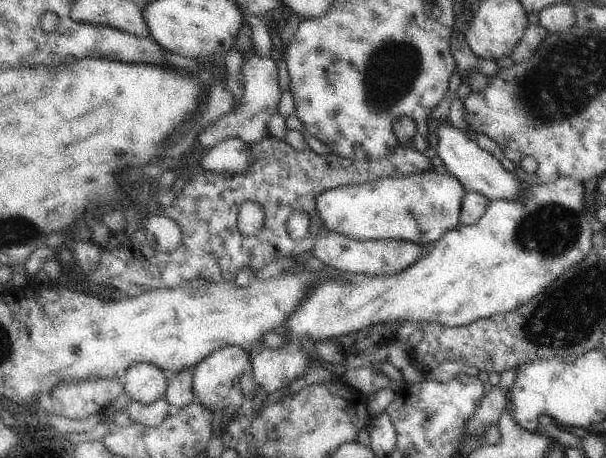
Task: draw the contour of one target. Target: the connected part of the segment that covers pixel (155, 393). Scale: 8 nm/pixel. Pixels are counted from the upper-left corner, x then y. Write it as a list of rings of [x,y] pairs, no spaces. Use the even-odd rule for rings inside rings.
[[[135,364],[122,377],[123,392],[133,401],[149,405],[165,396],[169,381],[170,375],[157,366]]]

